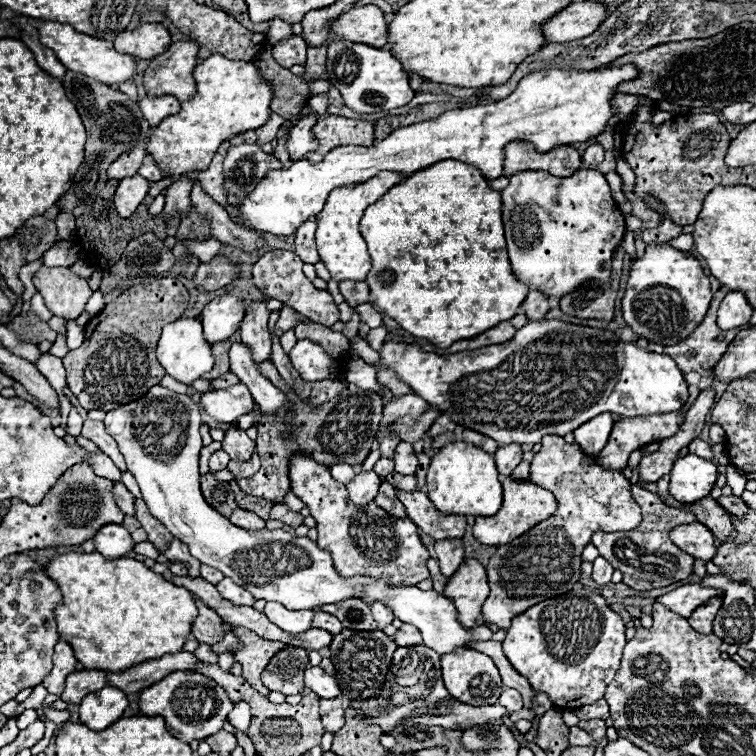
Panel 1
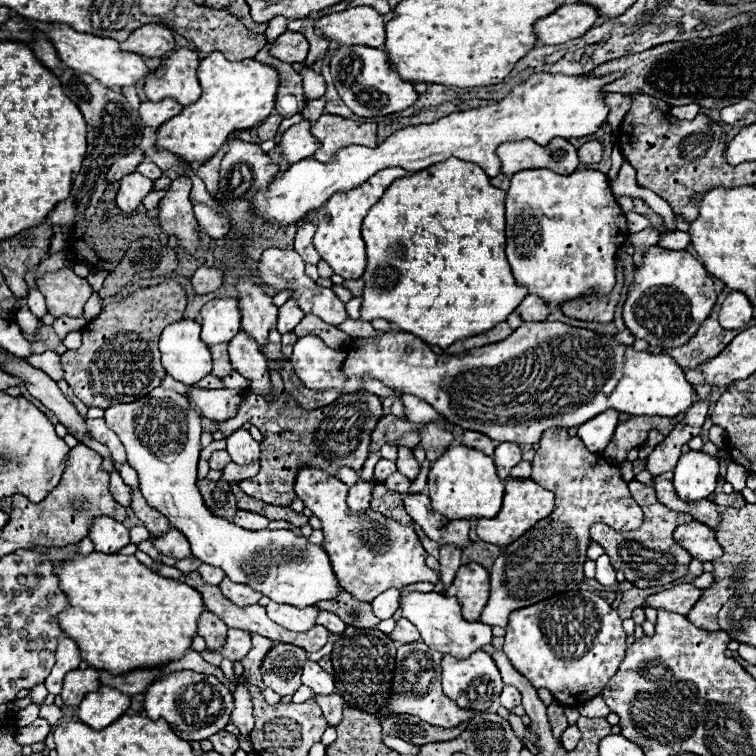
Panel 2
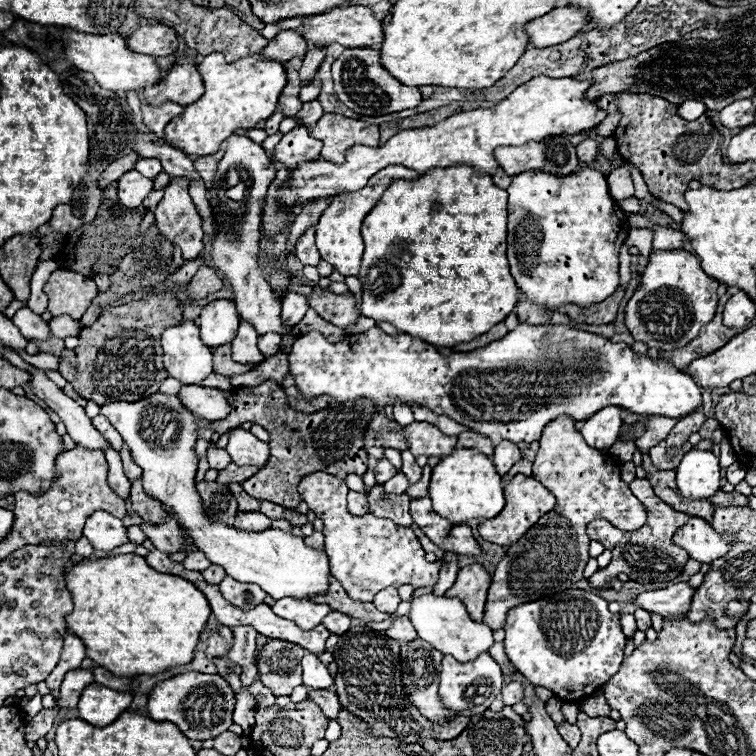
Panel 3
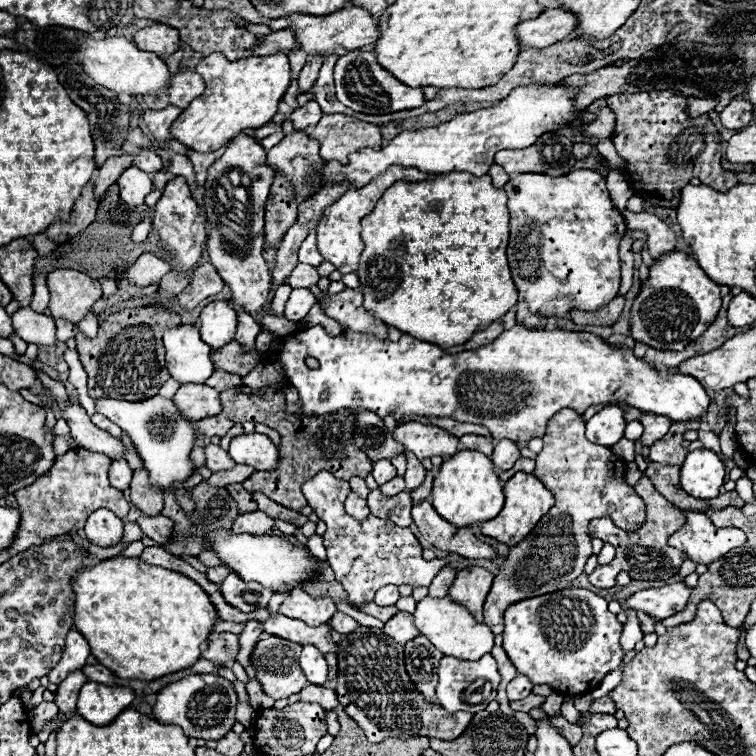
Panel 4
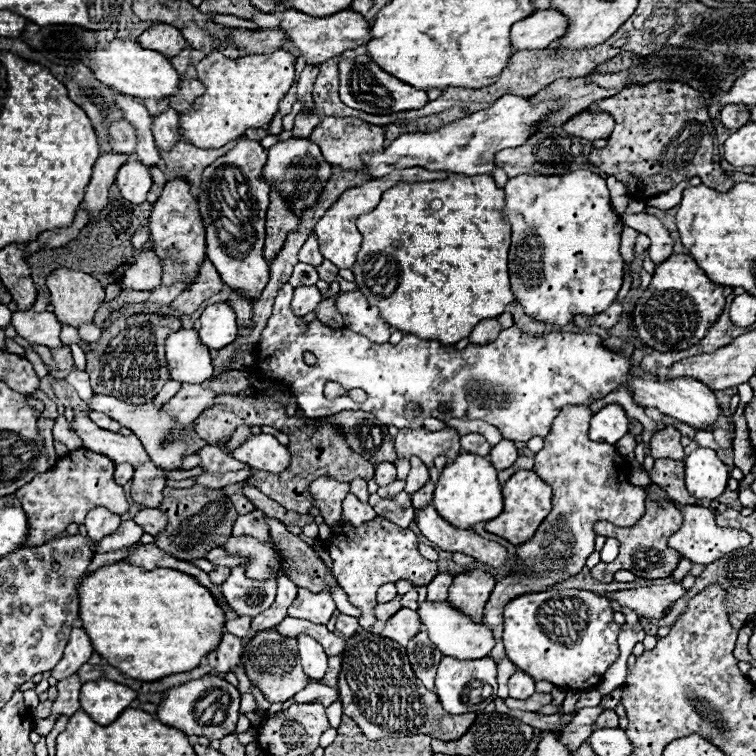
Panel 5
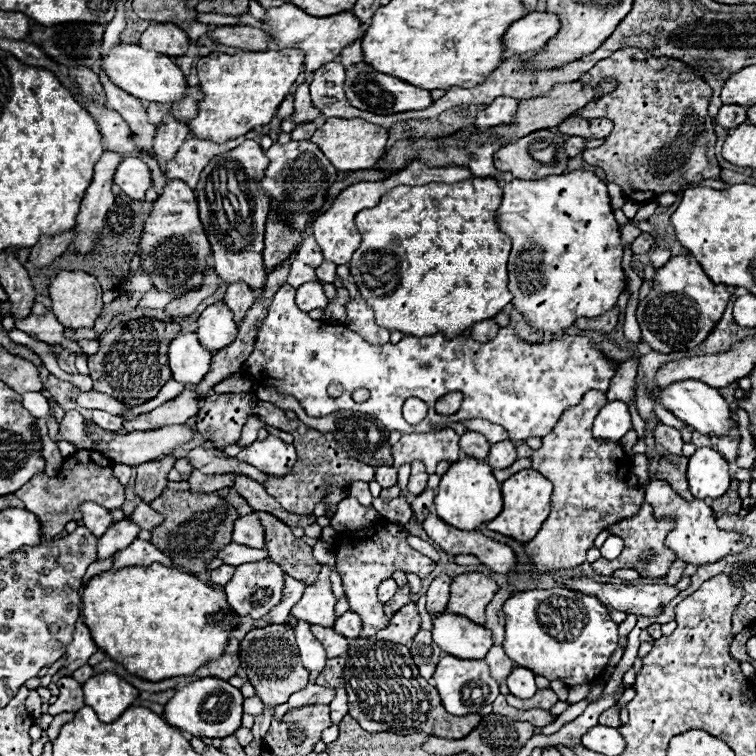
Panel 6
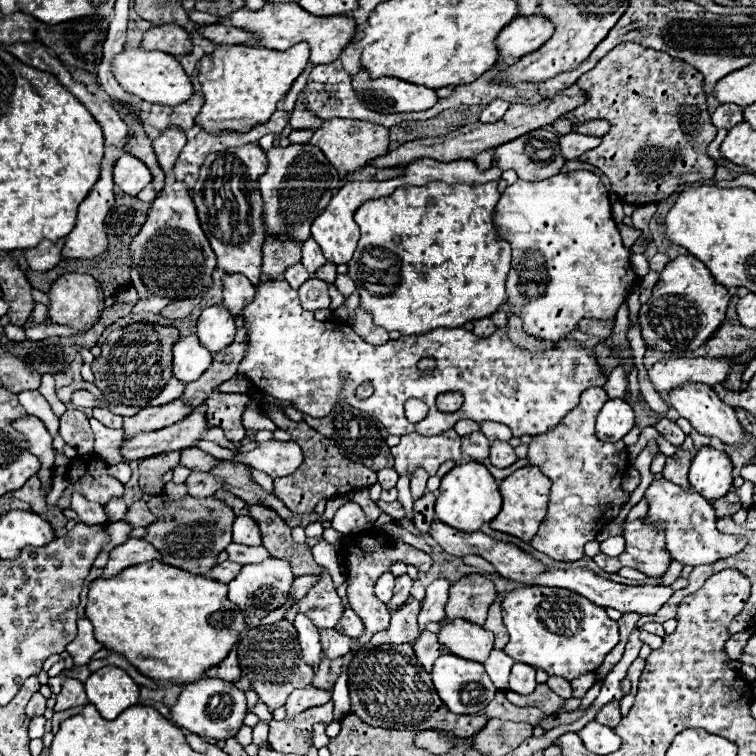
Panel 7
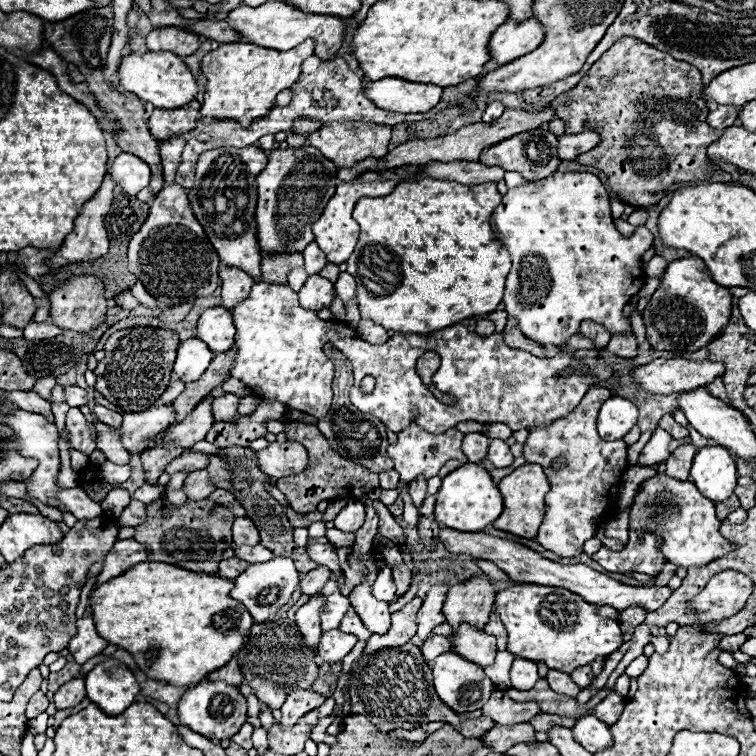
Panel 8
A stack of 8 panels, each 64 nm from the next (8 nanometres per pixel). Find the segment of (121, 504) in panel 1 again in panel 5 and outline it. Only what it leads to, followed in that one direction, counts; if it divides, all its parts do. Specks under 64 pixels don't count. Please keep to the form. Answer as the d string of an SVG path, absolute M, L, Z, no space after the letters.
M116 464L116 468L114 468L114 480L116 480L118 486L128 484L132 474L134 474L134 466L132 464Z

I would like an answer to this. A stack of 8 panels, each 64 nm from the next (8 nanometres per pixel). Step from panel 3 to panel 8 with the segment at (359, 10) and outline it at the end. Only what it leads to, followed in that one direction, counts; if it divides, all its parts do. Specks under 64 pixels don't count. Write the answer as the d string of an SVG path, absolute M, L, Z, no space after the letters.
M266 2L256 8L238 6L228 14L226 22L234 30L240 30L242 40L262 46L262 48L272 48L272 50L282 50L282 52L298 46L306 38L312 38L314 40L314 56L318 56L322 62L334 58L334 54L340 50L340 46L344 42L344 32L346 32L344 18L306 14L306 12L298 10L296 6L288 6L284 2Z

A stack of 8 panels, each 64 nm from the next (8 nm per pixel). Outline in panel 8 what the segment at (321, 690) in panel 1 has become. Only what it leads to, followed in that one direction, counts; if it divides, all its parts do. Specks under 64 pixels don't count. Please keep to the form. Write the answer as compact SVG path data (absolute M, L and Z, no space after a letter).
M314 598L308 604L304 604L302 608L298 608L298 612L296 612L296 624L298 624L300 632L302 632L304 642L308 644L308 648L312 652L318 652L318 644L320 644L322 630L320 630L318 614L320 614L322 608L324 608L322 598Z

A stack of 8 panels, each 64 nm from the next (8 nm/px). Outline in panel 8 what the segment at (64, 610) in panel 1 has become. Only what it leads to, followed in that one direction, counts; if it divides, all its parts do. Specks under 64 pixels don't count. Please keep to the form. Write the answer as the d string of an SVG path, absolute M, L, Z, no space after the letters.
M144 562L92 590L92 618L98 634L130 652L148 678L190 686L202 682L216 666L224 666L248 638L252 616L240 602L228 598L230 590L232 582L218 576Z

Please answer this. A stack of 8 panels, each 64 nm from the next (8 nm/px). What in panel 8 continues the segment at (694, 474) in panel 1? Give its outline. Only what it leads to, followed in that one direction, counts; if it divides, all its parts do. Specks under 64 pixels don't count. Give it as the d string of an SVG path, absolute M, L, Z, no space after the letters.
M706 446L696 452L690 470L690 480L712 502L722 502L736 488L736 464L730 452L722 446Z

